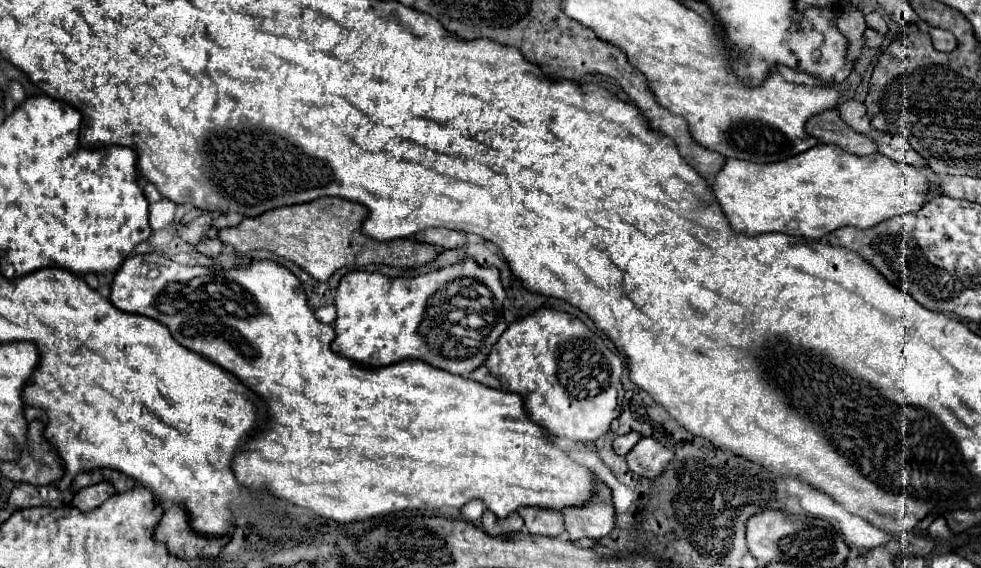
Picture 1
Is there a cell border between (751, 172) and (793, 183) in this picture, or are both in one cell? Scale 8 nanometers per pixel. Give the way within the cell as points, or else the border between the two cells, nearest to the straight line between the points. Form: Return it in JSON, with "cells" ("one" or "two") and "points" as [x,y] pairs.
{"cells":"one","points":[[780,183]]}

